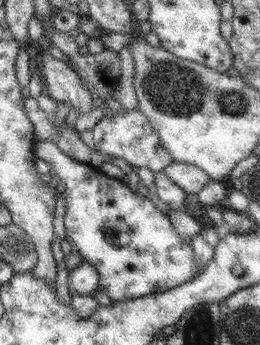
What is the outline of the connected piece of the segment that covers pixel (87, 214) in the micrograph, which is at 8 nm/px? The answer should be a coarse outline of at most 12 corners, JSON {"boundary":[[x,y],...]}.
{"boundary":[[37,158],[65,184],[65,229],[115,301],[199,276],[168,213],[122,179]]}

